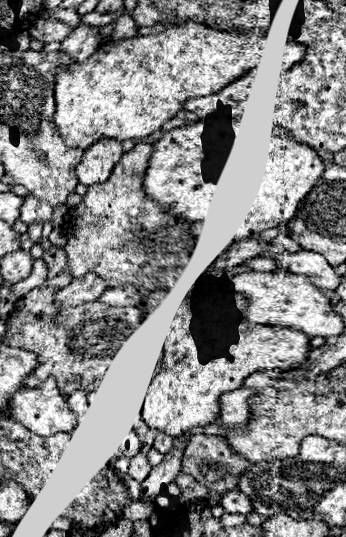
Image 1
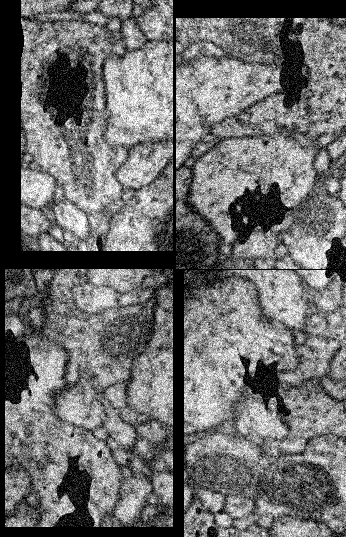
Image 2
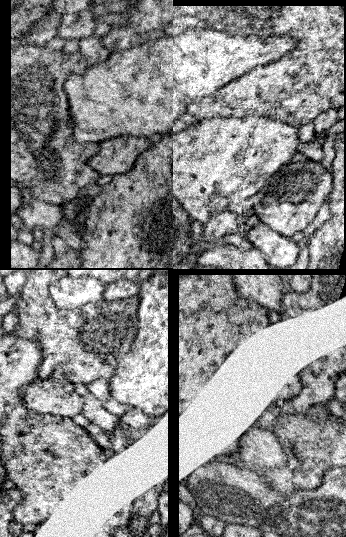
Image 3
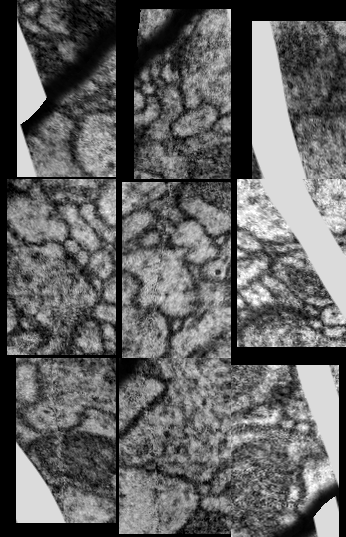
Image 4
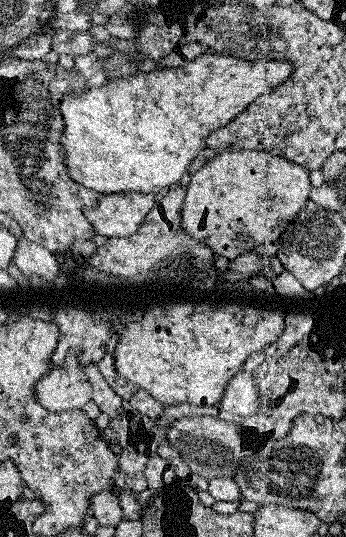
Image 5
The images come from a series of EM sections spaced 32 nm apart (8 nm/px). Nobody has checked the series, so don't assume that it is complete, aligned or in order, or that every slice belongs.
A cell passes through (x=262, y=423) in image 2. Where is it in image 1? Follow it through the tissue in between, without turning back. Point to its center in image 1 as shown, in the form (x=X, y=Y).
(x=235, y=405)

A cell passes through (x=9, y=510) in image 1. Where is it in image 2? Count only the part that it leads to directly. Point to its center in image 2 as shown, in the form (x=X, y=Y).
(x=15, y=484)

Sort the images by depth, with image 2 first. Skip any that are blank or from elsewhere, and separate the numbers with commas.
2, 3, 5, 4, 1

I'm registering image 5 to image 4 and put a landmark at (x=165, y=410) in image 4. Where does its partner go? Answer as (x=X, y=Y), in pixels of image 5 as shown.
(x=286, y=92)

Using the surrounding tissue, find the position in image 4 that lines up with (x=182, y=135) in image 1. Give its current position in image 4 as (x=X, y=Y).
(x=110, y=122)

